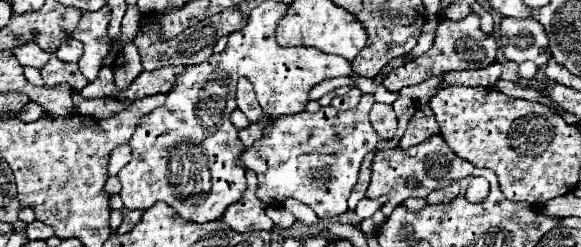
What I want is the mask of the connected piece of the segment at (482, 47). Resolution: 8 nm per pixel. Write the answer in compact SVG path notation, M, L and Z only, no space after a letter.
M478 16L464 18L462 22L446 22L446 18L440 18L438 34L436 34L436 40L434 40L434 46L430 48L430 52L424 54L424 56L420 56L418 60L412 60L406 66L394 68L386 76L384 88L388 92L400 92L406 86L422 84L424 80L428 80L432 76L442 76L442 74L452 72L452 70L486 68L486 66L494 64L496 52L498 52L496 38L494 36L488 36L488 34L482 34L482 30L480 30L480 18Z

